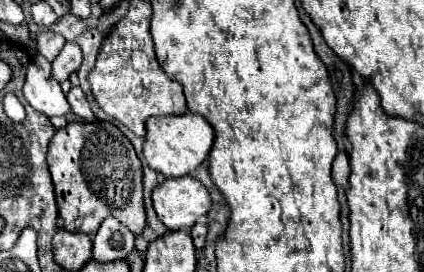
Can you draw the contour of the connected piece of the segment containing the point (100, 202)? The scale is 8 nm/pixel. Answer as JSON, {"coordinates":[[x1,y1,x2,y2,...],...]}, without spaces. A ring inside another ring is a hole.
{"coordinates":[[71,121,65,127,57,129,55,135,51,137,51,143,49,143,47,163,49,163,49,173,51,173,53,185,55,185,59,217,63,219,67,231,81,231,87,235,95,235,101,221,107,215,113,215,125,227,129,227,131,233,135,233,135,235,143,233,145,209,143,209,141,161,135,155,135,149,129,143,129,139,113,123,109,123,109,121,93,121,93,123]]}

